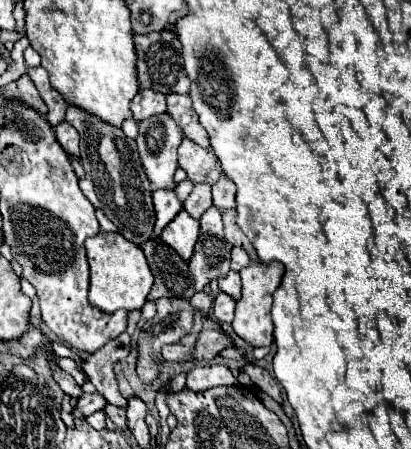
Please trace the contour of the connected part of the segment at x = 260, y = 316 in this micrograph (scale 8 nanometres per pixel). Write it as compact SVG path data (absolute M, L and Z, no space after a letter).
M250 262L250 266L240 270L242 276L242 298L236 304L236 318L232 322L234 332L250 346L270 346L274 342L274 322L270 316L272 310L272 294L280 288L284 278L284 264L280 262Z

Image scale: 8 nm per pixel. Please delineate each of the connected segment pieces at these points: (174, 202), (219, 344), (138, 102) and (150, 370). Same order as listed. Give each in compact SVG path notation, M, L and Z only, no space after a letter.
M164 188L154 192L154 208L156 208L156 230L154 236L162 232L162 228L182 210L182 202L176 196L174 188Z
M216 328L216 330L202 330L198 342L196 342L196 360L212 360L216 358L224 348L236 346L236 336Z
M144 88L132 100L132 112L134 112L136 122L142 122L144 118L154 116L154 114L162 114L162 112L166 112L166 96L162 92Z
M160 298L156 300L156 316L148 320L138 336L138 360L136 360L136 374L144 384L152 384L160 376L160 358L162 358L162 348L166 344L176 344L184 336L190 334L194 326L194 308L190 306L188 300L182 298Z

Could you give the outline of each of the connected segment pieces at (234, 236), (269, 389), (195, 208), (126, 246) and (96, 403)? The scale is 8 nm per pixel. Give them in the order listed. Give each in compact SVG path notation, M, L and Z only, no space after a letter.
M228 208L228 210L222 212L222 216L224 216L224 232L226 232L226 240L228 240L232 246L244 248L252 260L258 260L254 246L250 244L250 240L244 236L244 232L242 232L242 230L238 228L238 224L236 224L236 210L234 210L234 208Z
M246 364L244 368L240 368L240 372L248 374L256 388L260 388L268 396L272 396L276 402L282 402L282 398L280 398L280 384L270 376L268 370L264 370L264 368L256 366L256 364Z
M194 184L192 194L184 200L184 210L192 218L200 218L212 206L212 192L208 184Z
M100 232L96 238L88 238L86 254L90 264L90 304L98 306L106 314L114 314L116 310L142 310L146 304L146 296L154 284L154 276L148 268L144 252L128 242L120 234L104 234Z
M96 392L96 394L84 394L84 396L78 400L78 404L74 406L72 416L74 416L74 420L76 420L76 418L80 420L80 418L86 418L86 416L102 410L104 406L106 406L106 400L104 400L104 396L100 396L98 392Z

